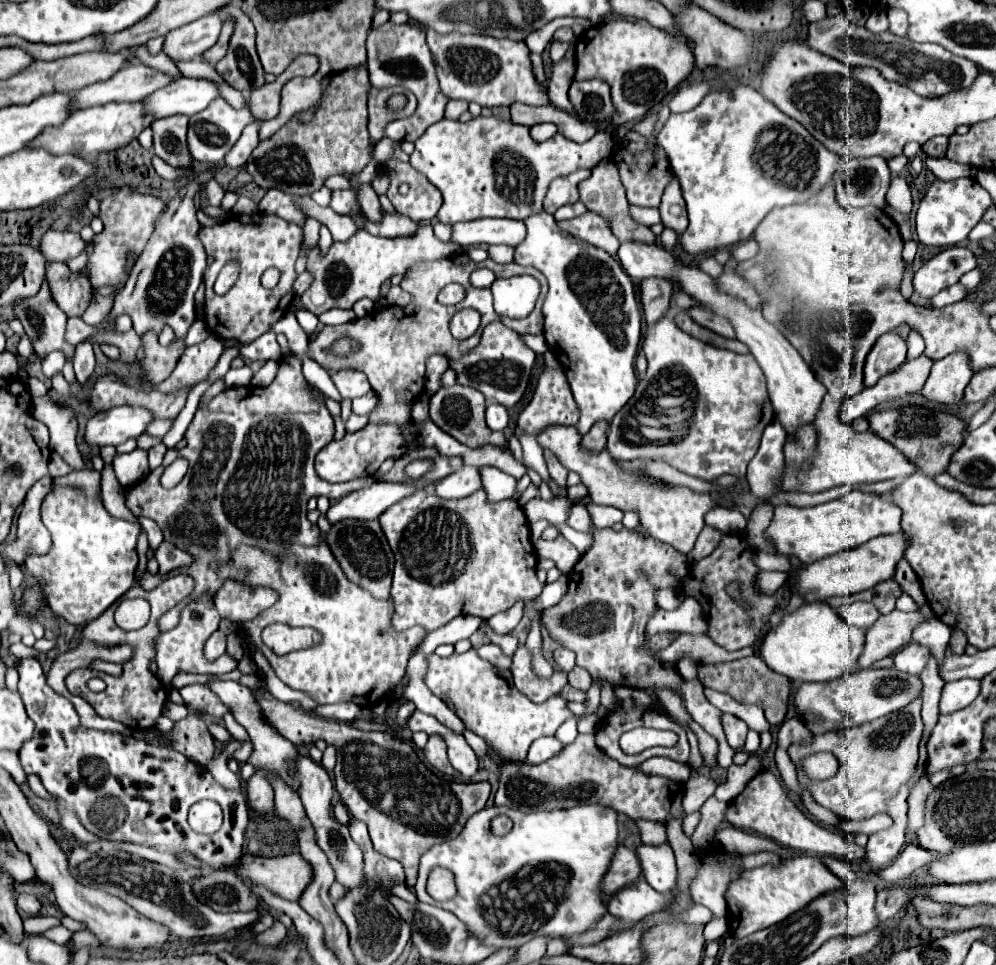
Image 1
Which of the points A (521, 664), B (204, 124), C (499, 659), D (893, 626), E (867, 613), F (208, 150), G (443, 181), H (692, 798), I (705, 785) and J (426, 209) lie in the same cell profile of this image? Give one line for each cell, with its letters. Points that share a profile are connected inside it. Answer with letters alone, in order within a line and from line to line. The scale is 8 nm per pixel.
A
B F
C
D
E
G
H I
J

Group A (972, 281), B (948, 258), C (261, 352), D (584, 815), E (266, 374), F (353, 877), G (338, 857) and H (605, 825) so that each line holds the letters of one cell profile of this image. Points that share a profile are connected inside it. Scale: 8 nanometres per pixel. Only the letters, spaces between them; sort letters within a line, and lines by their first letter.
A
B
C
D H
E
F G

